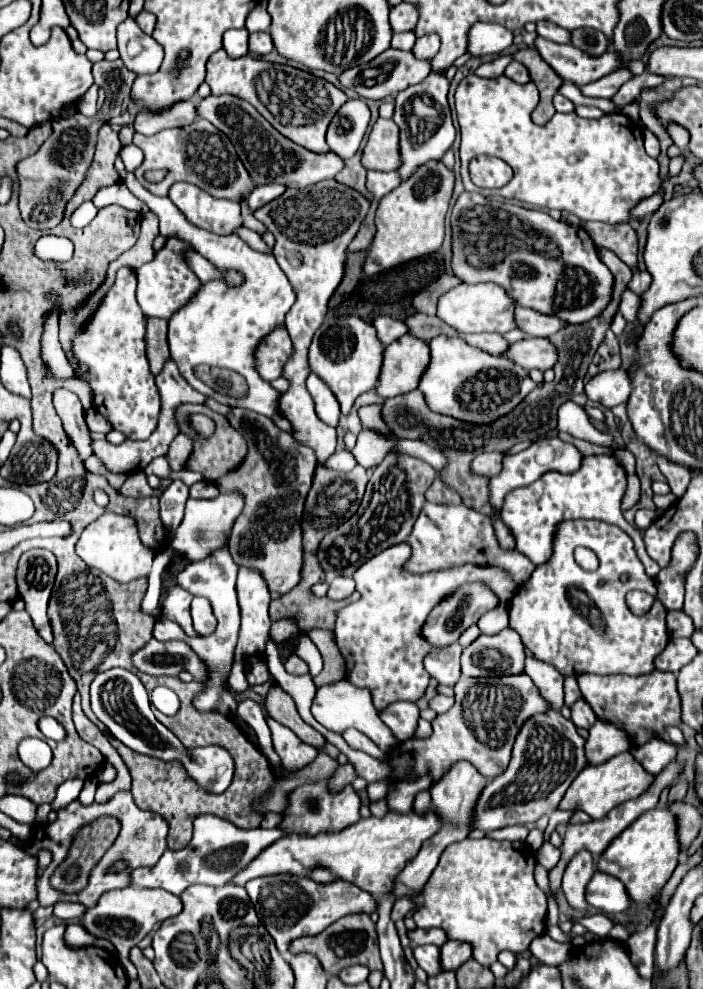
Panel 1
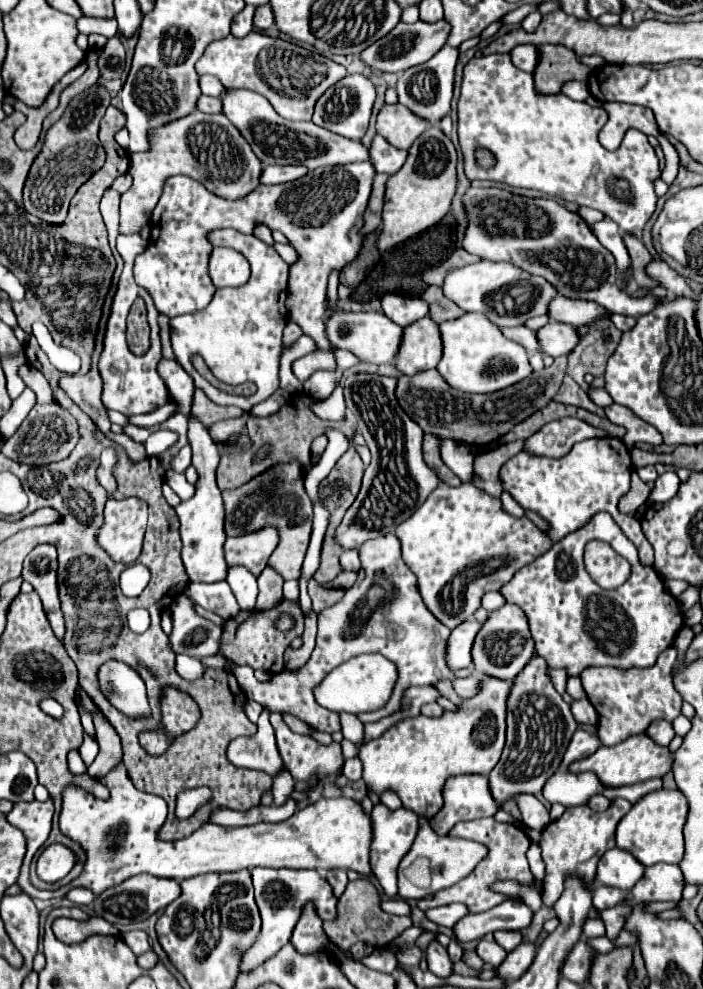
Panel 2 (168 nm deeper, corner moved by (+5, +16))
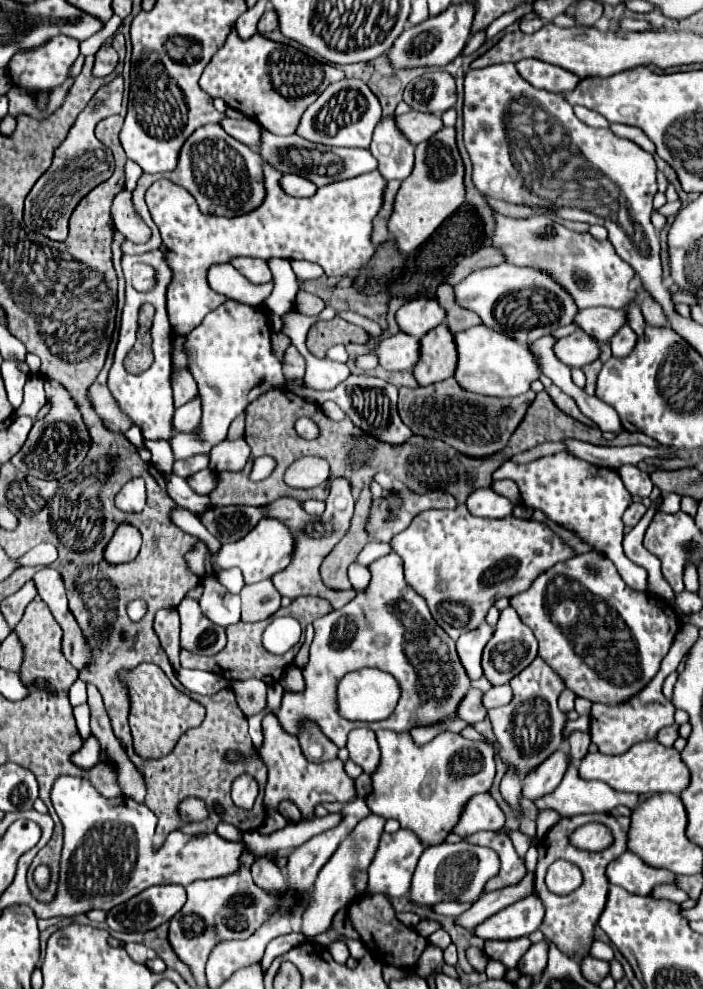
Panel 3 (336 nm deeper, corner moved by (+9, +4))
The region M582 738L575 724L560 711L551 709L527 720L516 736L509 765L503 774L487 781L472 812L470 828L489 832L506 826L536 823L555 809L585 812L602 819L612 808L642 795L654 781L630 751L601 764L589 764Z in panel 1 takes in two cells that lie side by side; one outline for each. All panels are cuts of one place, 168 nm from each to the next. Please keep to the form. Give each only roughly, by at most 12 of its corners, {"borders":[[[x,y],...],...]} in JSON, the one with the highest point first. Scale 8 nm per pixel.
{"borders":[[[527,720],[470,828],[536,823],[589,765],[575,724]],[[630,751],[583,768],[557,809],[602,819],[653,781]]]}

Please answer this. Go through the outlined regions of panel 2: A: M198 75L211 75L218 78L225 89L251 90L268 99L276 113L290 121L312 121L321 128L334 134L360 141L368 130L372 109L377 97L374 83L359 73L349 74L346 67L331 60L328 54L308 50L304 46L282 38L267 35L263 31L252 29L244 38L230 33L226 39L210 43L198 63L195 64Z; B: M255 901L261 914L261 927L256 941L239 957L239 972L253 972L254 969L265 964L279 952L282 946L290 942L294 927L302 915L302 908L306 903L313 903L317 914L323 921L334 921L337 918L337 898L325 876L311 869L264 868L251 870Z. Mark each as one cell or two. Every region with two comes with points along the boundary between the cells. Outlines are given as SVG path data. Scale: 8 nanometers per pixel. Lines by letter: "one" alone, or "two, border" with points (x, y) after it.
A: two, border (347, 74), (332, 84), (316, 100), (311, 120)
B: one

